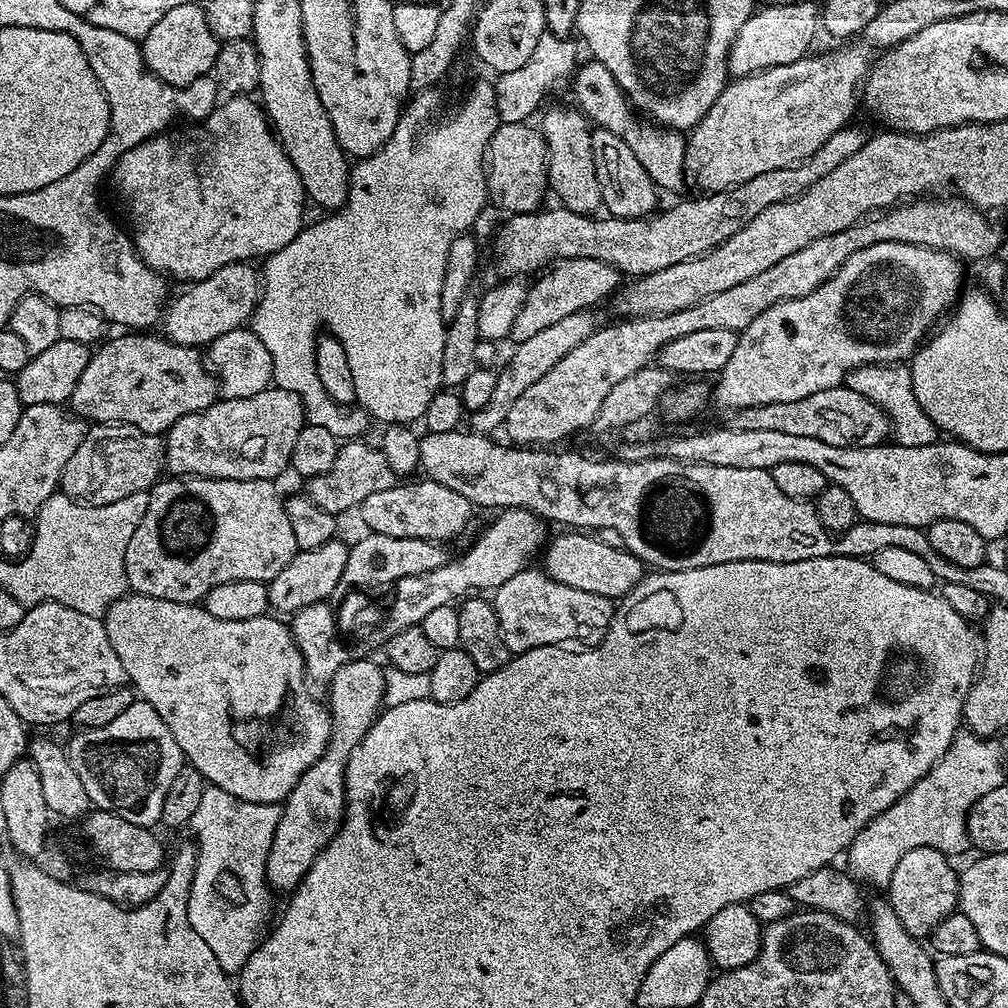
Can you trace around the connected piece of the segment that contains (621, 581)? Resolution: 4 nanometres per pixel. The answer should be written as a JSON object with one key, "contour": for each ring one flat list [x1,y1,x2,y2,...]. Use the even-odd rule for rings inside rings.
{"contour":[[580,530,565,531,565,536,556,536,547,541,543,549,543,571,553,576,566,586,574,586,574,590,586,590,590,594,602,594,609,598,627,597,634,586,646,575,646,565,627,548,614,549,595,535,585,534]]}

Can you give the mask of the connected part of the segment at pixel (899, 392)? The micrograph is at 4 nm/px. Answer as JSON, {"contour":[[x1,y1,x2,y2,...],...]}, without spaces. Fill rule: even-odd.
{"contour":[[867,364,848,373,846,386,850,390,862,394,862,398,868,398,870,402,874,402,874,406,878,406,888,415,890,436,895,443,902,446,937,443,936,423,926,414,926,410,922,410,922,406,914,394,912,373,907,367,891,364]]}

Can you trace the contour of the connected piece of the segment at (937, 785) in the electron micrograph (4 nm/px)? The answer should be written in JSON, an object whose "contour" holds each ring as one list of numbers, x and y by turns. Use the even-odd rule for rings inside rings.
{"contour":[[957,731,946,754,894,806,878,814,854,838,846,853,846,868,853,877,869,876,880,890,887,889,894,866,902,854,918,846,930,846,949,858,969,851,968,814,982,797,1005,783,1004,752,999,739]]}

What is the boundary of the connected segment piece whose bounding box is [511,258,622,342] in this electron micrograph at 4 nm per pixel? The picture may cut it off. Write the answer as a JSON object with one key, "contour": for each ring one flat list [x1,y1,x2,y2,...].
{"contour":[[570,258,559,261,533,280,536,281,531,281,522,310,518,310,518,318,514,318,511,339,516,342,538,334,538,330,546,330,546,326,554,326,554,322,562,322,562,318,570,314,591,309,591,304,602,303,610,292,615,293,621,287,622,274,594,258]]}

